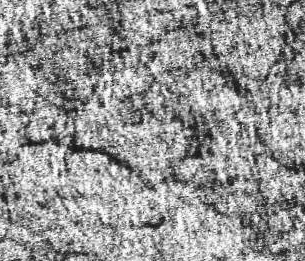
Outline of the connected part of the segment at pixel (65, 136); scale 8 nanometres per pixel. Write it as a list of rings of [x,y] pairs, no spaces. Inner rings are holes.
[[[62,110],[56,124],[54,124],[54,140],[60,142],[62,146],[74,146],[72,144],[72,120],[68,114]]]

